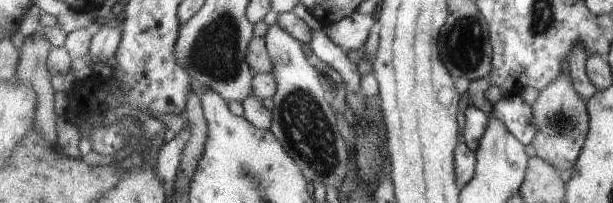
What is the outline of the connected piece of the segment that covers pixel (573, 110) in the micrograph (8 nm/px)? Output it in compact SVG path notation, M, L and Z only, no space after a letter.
M567 64L564 72L548 88L539 93L533 104L533 111L539 128L535 139L531 142L536 150L536 156L548 161L559 171L572 171L587 139L590 115L587 102L574 88Z

